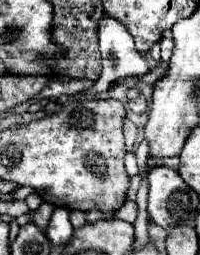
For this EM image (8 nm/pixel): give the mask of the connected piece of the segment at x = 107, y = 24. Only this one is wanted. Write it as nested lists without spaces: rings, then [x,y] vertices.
[[[103,17],[99,21],[99,51],[103,61],[103,73],[95,81],[95,87],[81,92],[81,95],[103,93],[111,87],[111,83],[119,79],[143,77],[151,71],[145,57],[135,49],[129,31],[111,17]]]

